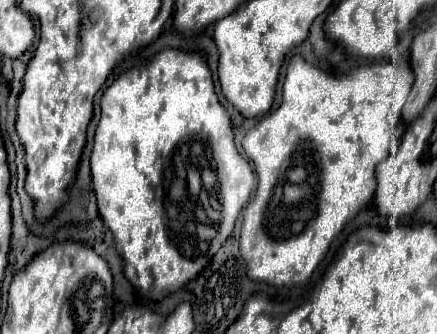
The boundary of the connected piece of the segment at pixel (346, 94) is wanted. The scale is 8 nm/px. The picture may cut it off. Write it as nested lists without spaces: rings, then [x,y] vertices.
[[[300,55],[290,57],[280,107],[266,115],[242,139],[244,151],[258,173],[258,189],[244,211],[240,231],[240,255],[246,261],[246,273],[252,281],[264,281],[276,287],[310,281],[342,227],[372,201],[376,167],[390,155],[402,135],[404,125],[400,115],[412,83],[414,73],[408,61],[370,63],[342,77],[334,77],[306,63]]]

